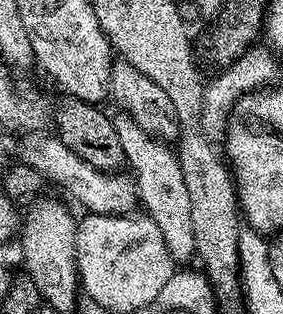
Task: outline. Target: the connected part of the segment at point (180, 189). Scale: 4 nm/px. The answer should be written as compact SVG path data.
M122 112L119 115L114 118L114 127L124 148L125 165L128 170L130 166L129 173L136 179L137 201L146 209L143 211L154 221L156 228L160 228L160 236L164 236L164 244L175 263L189 263L186 261L193 259L196 254L192 232L192 203L177 153L161 138L153 138L144 132L144 128L132 121L129 114Z

